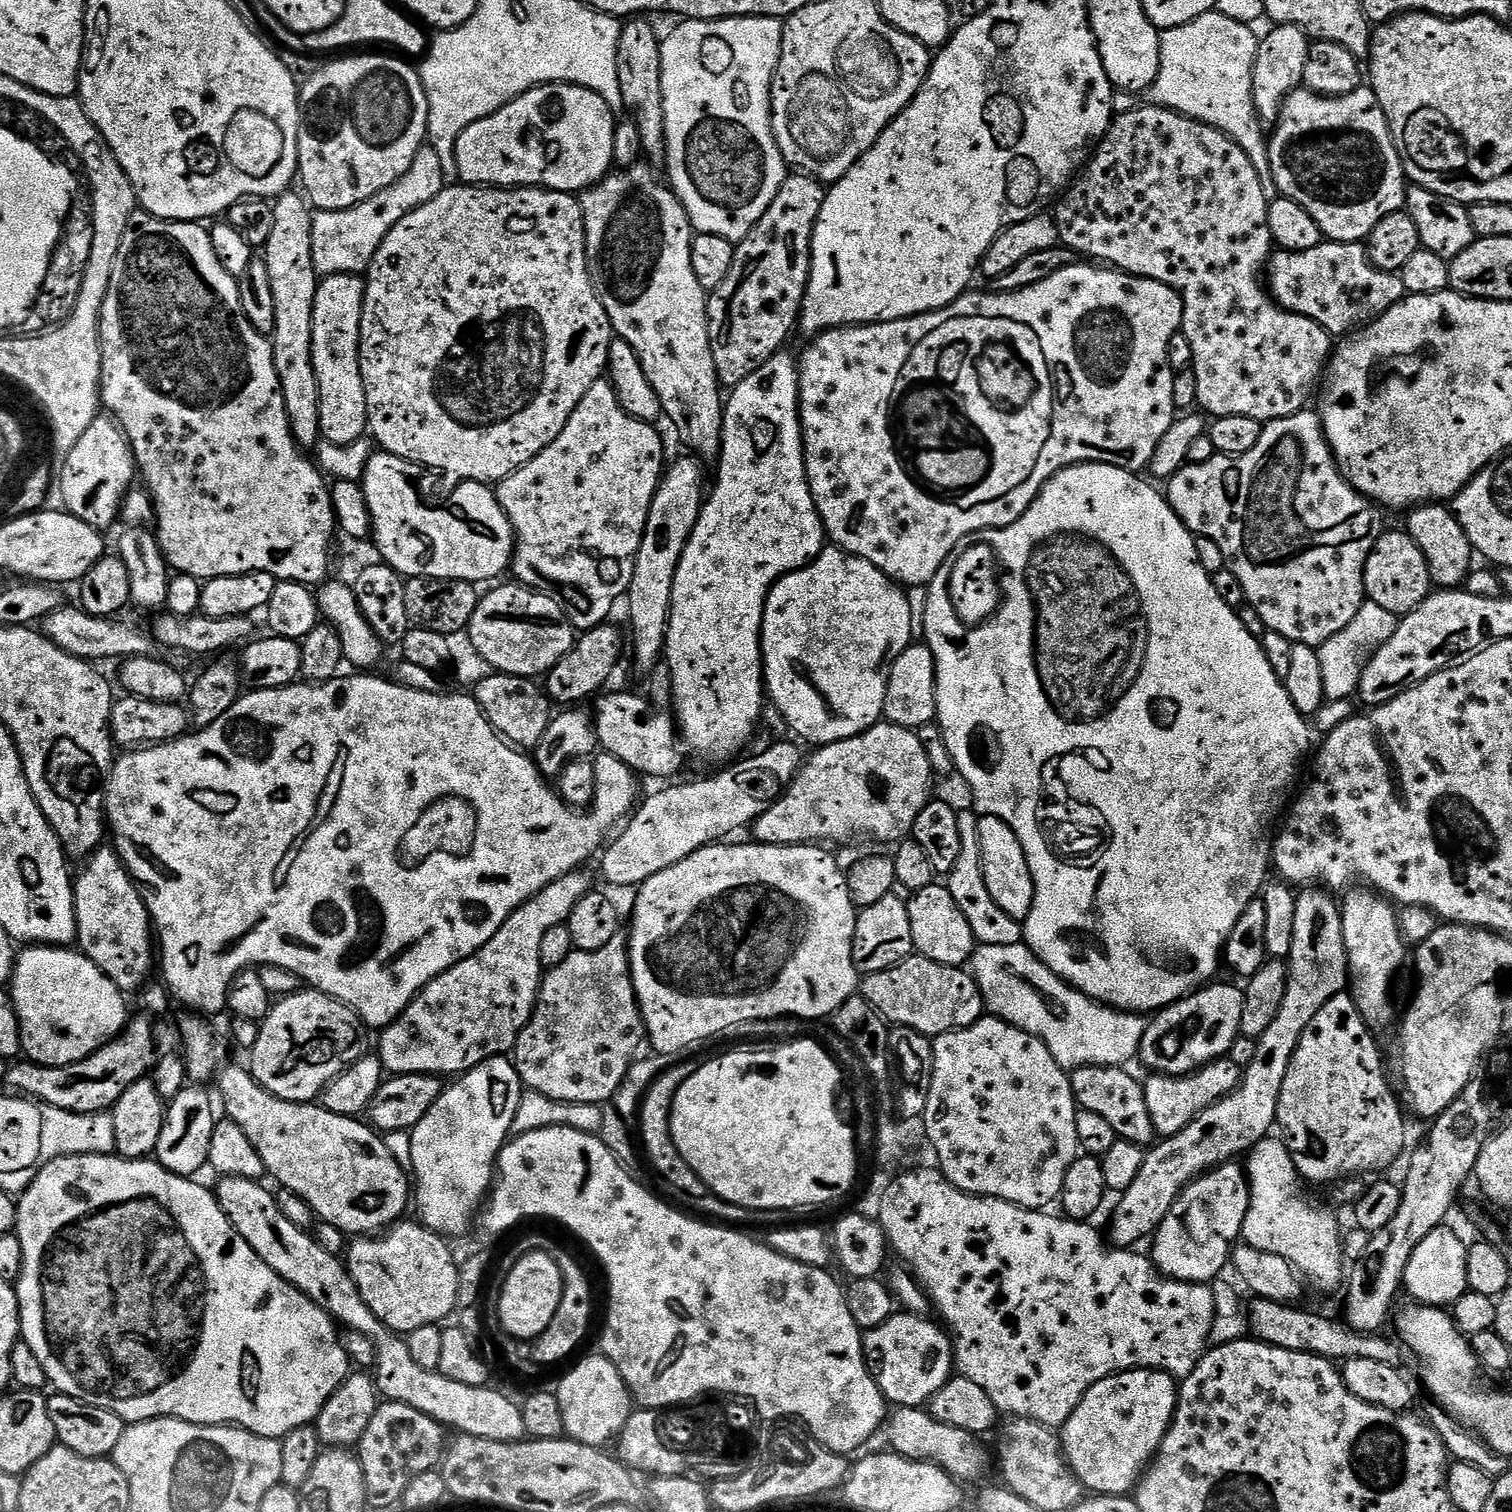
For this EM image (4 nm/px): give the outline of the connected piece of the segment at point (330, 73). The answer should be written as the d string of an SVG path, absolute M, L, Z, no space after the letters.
M364 54L329 59L332 61L318 69L305 84L303 81L299 89L302 119L298 134L298 180L304 183L302 192L309 205L322 212L353 208L358 202L366 202L366 198L374 198L378 190L386 190L386 186L398 182L410 170L414 154L425 147L428 138L428 103L419 71L411 68L407 59L395 55L360 55Z

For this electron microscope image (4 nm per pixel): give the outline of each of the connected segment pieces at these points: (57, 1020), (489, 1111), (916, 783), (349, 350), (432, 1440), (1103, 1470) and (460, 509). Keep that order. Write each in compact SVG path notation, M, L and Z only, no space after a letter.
M28 946L25 949L19 953L10 991L24 1029L23 1051L26 1056L28 1052L27 1059L31 1063L70 1066L74 1062L82 1062L125 1031L130 1020L125 993L83 951L68 946Z
M495 1056L486 1062L479 1064L477 1068L471 1068L468 1072L463 1073L455 1082L443 1089L438 1098L438 1102L434 1102L434 1106L430 1106L430 1110L426 1110L426 1114L422 1118L422 1122L418 1122L415 1128L411 1129L412 1133L412 1163L411 1171L416 1171L414 1174L414 1204L420 1207L419 1223L424 1227L429 1228L431 1232L436 1232L439 1236L445 1238L453 1238L452 1236L464 1236L468 1232L468 1227L472 1224L472 1219L477 1219L478 1213L481 1211L482 1205L485 1203L486 1197L489 1195L490 1189L494 1184L494 1177L498 1172L498 1161L500 1152L504 1145L508 1143L512 1136L512 1123L514 1122L514 1114L518 1114L518 1106L520 1100L525 1094L525 1087L520 1083L520 1075L516 1069L515 1063L508 1056Z
M881 722L874 725L870 730L858 734L854 738L846 738L842 742L826 744L815 749L812 757L803 761L799 775L792 781L792 785L785 791L784 795L774 804L769 804L754 823L756 830L755 839L761 844L779 844L787 846L789 844L812 844L813 842L824 842L820 840L852 840L855 836L869 836L872 840L896 840L900 842L911 833L914 822L918 822L918 814L928 805L928 801L933 799L932 792L932 760L928 757L928 752L924 749L924 744L919 740L917 733L910 728L903 728L897 724Z
M334 274L317 283L312 323L312 361L319 382L320 430L325 441L350 444L369 431L365 384L360 369L360 331L364 313L363 275Z
M393 1400L381 1403L374 1418L370 1418L370 1426L366 1426L366 1434L362 1434L358 1445L360 1465L368 1491L367 1507L372 1509L399 1505L406 1494L406 1486L414 1482L418 1474L439 1469L446 1451L444 1434L444 1425L430 1414L422 1414L422 1410L414 1410L414 1406Z
M1156 1368L1116 1372L1086 1390L1058 1435L1064 1459L1089 1493L1122 1496L1137 1487L1172 1424L1177 1395L1177 1377Z
M383 450L377 451L369 458L362 483L364 486L364 493L366 494L366 500L370 506L370 514L372 515L372 536L374 537L374 541L376 540L377 550L380 551L379 559L405 578L425 576L426 578L438 578L439 580L470 580L473 582L481 582L480 580L492 580L495 576L502 575L503 572L507 573L514 555L514 533L510 518L502 510L502 506L498 502L495 491L487 484L479 484L477 480L466 480L457 483L455 485L457 488L454 489L441 504L427 504L427 502L420 497L420 488L416 485L420 480L420 472L422 473L421 465L410 462L409 460L403 460Z

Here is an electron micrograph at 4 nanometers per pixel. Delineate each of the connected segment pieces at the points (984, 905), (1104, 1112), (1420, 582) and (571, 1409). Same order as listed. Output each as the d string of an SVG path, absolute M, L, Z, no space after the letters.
M961 811L960 833L962 834L962 854L954 866L954 870L949 872L946 877L946 887L950 894L954 894L954 902L966 914L966 922L970 922L970 930L975 934L980 944L990 946L1010 946L1011 944L1021 943L1022 924L1021 921L1008 917L994 902L984 881L983 862L980 860L979 832L977 826L977 813Z
M1086 1066L1071 1073L1072 1093L1080 1108L1101 1115L1114 1126L1117 1137L1129 1140L1141 1146L1157 1143L1156 1127L1150 1118L1150 1106L1146 1106L1144 1085L1128 1073L1123 1067Z
M1385 531L1364 567L1365 597L1382 606L1382 610L1390 610L1395 612L1397 617L1403 618L1427 600L1433 588L1426 558L1407 531Z
M580 1360L576 1368L560 1380L558 1387L562 1416L566 1421L567 1439L577 1440L579 1444L603 1449L604 1443L615 1441L624 1424L631 1418L634 1401L624 1380L616 1374L616 1368L609 1360Z

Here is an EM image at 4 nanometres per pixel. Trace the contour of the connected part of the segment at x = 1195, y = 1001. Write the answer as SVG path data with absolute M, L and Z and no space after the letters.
M1209 983L1176 1004L1162 1008L1151 1019L1140 1043L1139 1063L1161 1076L1191 1076L1213 1060L1227 1057L1240 1035L1245 989L1232 984Z

